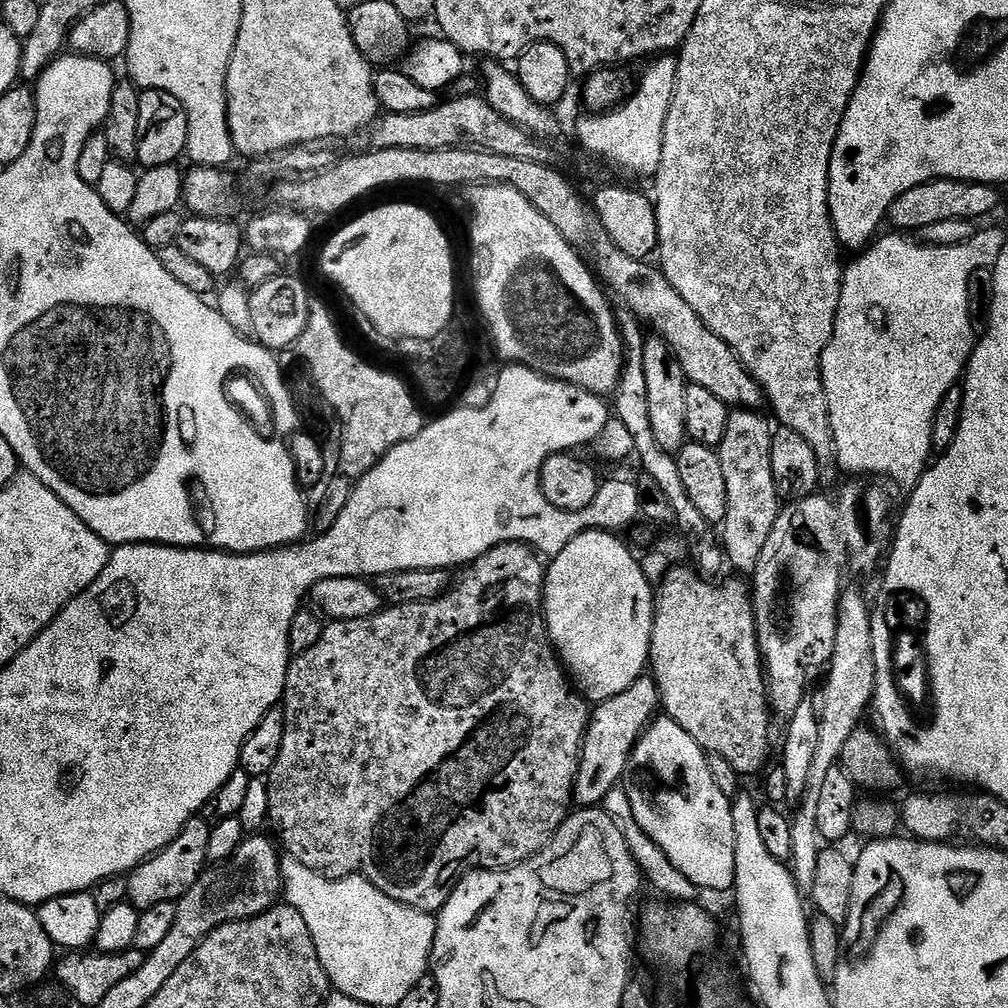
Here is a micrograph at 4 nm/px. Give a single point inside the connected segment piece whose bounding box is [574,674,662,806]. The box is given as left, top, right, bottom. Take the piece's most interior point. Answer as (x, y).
(615, 726)

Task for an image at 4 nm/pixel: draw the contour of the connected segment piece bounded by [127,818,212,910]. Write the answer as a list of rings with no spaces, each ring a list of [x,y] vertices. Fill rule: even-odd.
[[[203,818],[194,819],[184,827],[182,834],[178,834],[178,838],[174,838],[174,842],[170,842],[170,846],[155,852],[149,860],[143,860],[137,868],[127,873],[127,903],[143,910],[150,906],[159,906],[162,902],[175,904],[181,900],[186,890],[190,890],[190,886],[194,886],[205,868],[209,867],[208,847],[211,833],[211,824]]]

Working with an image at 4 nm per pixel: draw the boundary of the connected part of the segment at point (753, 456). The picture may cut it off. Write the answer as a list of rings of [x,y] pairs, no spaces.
[[[756,410],[729,411],[726,422],[726,434],[719,446],[722,474],[726,477],[726,518],[722,525],[724,540],[722,547],[729,565],[732,564],[740,572],[751,574],[758,566],[758,558],[762,558],[762,550],[770,539],[770,530],[774,530],[774,522],[780,517],[782,501],[774,486],[774,469],[770,466],[770,446],[772,445],[773,425],[768,425],[767,415],[759,416]]]

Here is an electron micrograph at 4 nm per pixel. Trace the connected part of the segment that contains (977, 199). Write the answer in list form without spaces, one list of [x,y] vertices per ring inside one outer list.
[[[931,180],[925,184],[914,186],[914,190],[906,190],[890,206],[888,211],[887,223],[893,224],[893,229],[899,230],[904,234],[912,234],[926,226],[935,226],[937,222],[947,222],[949,218],[958,218],[959,220],[970,220],[979,222],[983,216],[988,216],[996,208],[1000,196],[995,187],[991,184],[967,184],[964,180]]]

